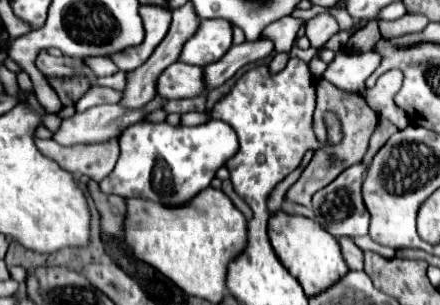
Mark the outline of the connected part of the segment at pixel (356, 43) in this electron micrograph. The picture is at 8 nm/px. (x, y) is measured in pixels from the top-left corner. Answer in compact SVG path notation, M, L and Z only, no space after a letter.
M371 21L367 27L359 29L351 41L347 43L349 51L353 53L365 53L365 51L371 51L375 47L375 43L381 39L381 33L379 33L379 27L375 21Z

